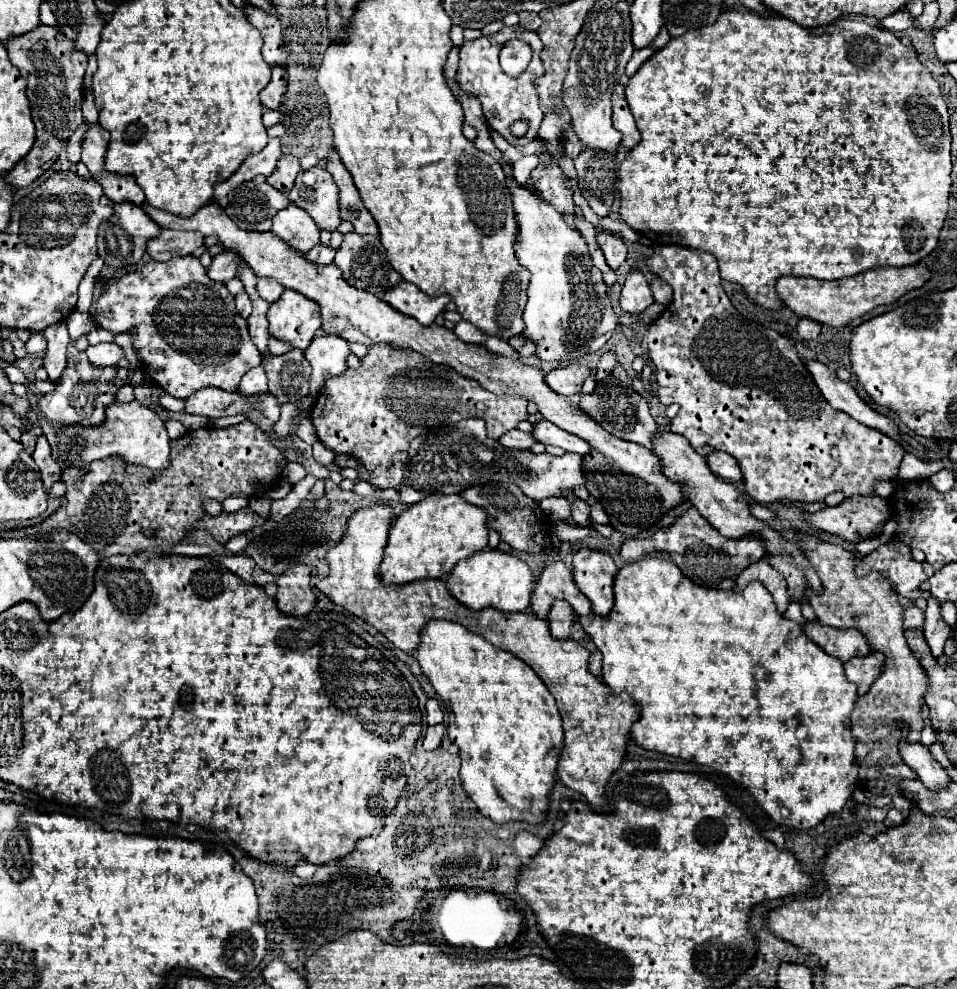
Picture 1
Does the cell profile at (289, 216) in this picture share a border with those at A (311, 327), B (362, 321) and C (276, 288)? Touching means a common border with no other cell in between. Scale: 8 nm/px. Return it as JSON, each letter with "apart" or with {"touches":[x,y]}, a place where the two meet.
{"A":"apart","B":{"touches":[287,244]},"C":"apart"}

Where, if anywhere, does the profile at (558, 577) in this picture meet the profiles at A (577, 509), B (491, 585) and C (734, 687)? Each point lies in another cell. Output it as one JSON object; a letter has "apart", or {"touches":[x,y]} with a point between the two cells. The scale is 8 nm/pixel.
{"A":"apart","B":{"touches":[530,596]},"C":{"touches":[583,615]}}

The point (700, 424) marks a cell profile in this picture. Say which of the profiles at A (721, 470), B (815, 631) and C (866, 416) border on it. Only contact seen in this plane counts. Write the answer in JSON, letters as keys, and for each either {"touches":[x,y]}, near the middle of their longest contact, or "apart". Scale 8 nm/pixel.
{"A":{"touches":[734,458]},"B":"apart","C":{"touches":[841,410]}}

